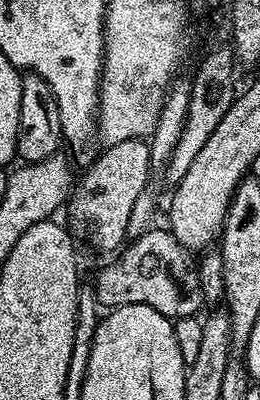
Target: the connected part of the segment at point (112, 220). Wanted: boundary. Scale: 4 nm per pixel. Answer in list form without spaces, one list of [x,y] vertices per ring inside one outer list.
[[[139,137],[107,146],[103,150],[105,153],[85,171],[81,179],[79,176],[67,198],[67,224],[71,232],[77,238],[85,237],[90,244],[97,245],[107,255],[115,254],[125,244],[130,210],[138,195],[142,195],[144,188],[150,184],[148,173],[153,172],[153,167],[148,146],[149,142]]]

